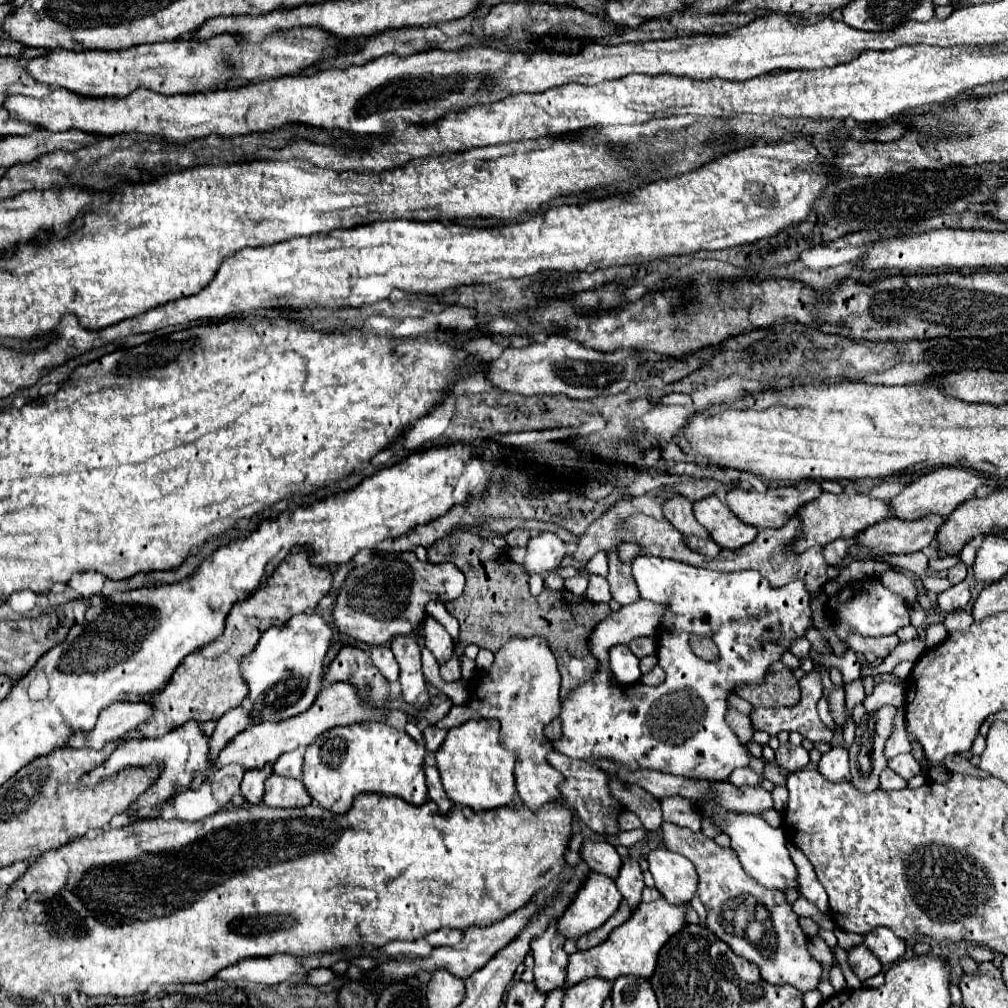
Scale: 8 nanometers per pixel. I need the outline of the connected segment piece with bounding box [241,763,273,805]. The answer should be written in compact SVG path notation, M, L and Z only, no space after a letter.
M267 763L259 773L245 773L243 781L241 781L241 793L245 795L245 799L253 805L263 801L263 793L265 793L265 779L273 773L273 765Z

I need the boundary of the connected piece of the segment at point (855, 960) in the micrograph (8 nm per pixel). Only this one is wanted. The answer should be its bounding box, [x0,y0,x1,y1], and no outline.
[849,945,881,981]

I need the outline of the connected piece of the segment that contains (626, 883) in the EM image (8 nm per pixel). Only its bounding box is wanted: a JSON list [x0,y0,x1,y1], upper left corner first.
[615,857,645,907]

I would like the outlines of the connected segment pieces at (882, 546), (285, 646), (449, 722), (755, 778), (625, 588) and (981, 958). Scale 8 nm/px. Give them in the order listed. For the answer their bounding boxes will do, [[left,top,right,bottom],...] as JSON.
[[859,515,945,553],[243,613,335,723],[437,707,479,729],[729,765,759,787],[609,553,639,605],[967,946,995,964]]

